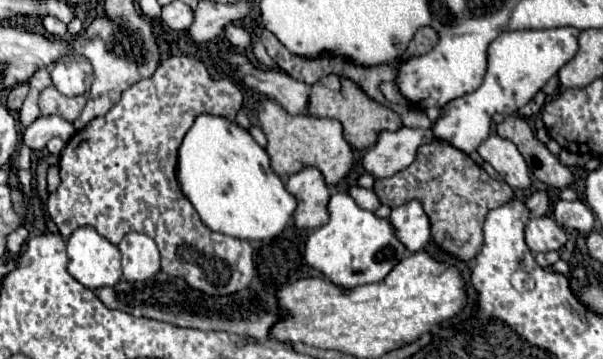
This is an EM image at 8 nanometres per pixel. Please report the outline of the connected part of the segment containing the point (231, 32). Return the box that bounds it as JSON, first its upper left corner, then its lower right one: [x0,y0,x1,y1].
[225,24,251,48]

